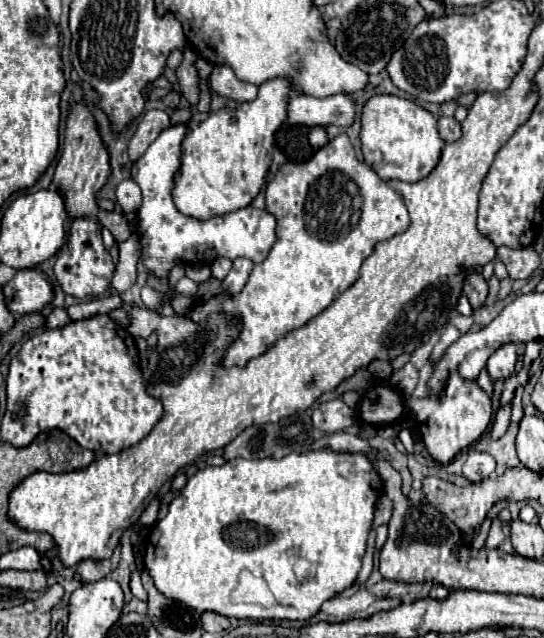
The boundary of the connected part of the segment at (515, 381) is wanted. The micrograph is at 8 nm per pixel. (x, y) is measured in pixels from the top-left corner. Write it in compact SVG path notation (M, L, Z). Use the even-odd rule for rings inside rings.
M520 370L520 372L512 374L512 376L508 376L508 378L504 380L504 392L502 392L500 404L502 404L502 406L510 404L510 402L512 402L512 398L514 398L514 392L516 392L516 388L524 386L526 382L528 382L528 372L526 372L526 370Z

